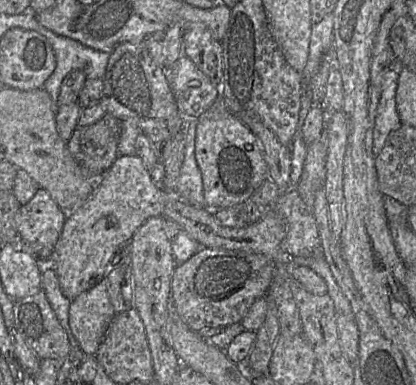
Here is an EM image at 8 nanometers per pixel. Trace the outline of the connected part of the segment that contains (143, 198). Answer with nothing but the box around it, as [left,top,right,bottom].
[47,155,287,301]

